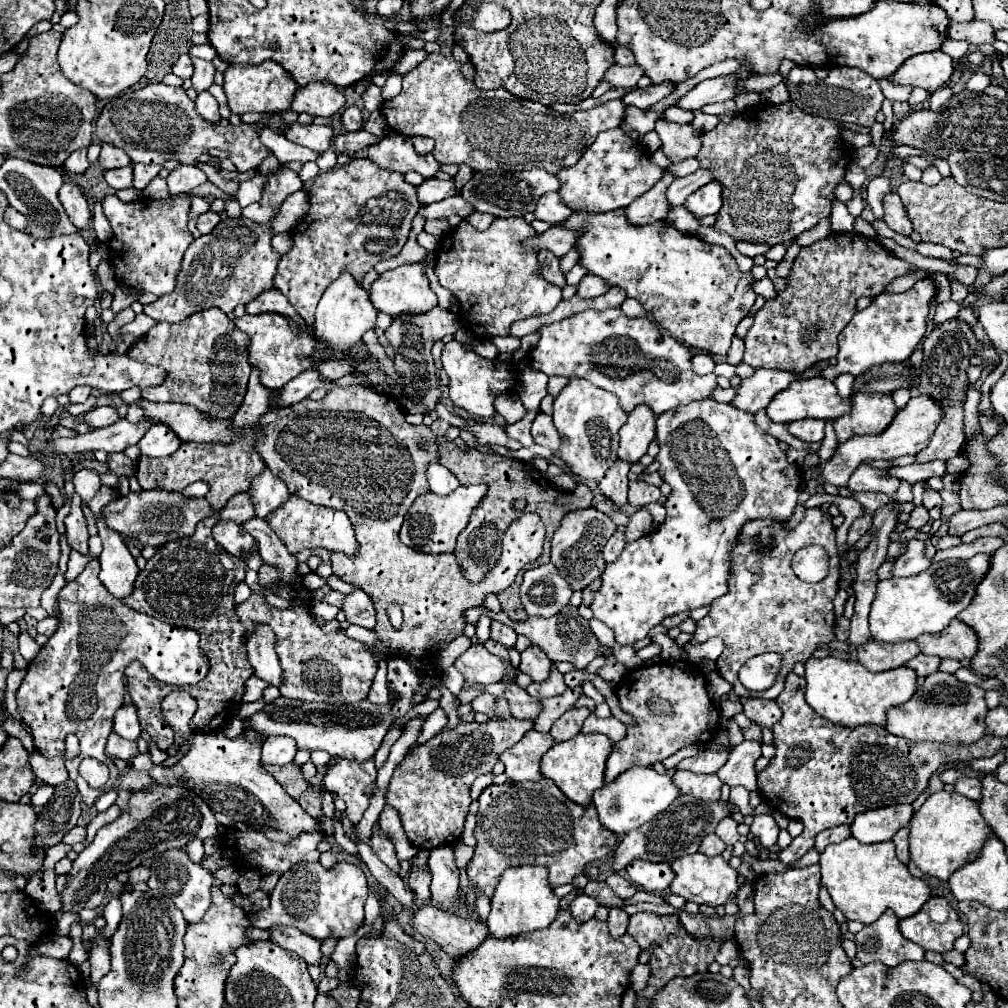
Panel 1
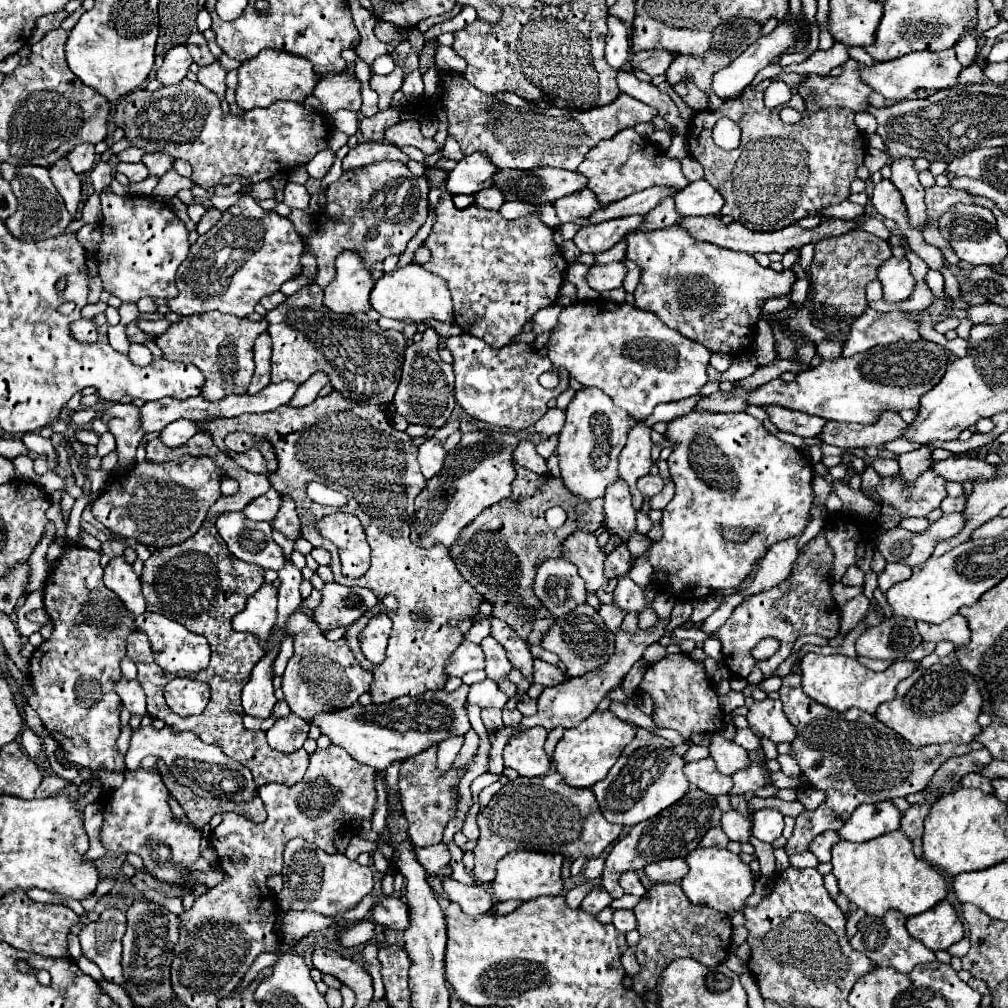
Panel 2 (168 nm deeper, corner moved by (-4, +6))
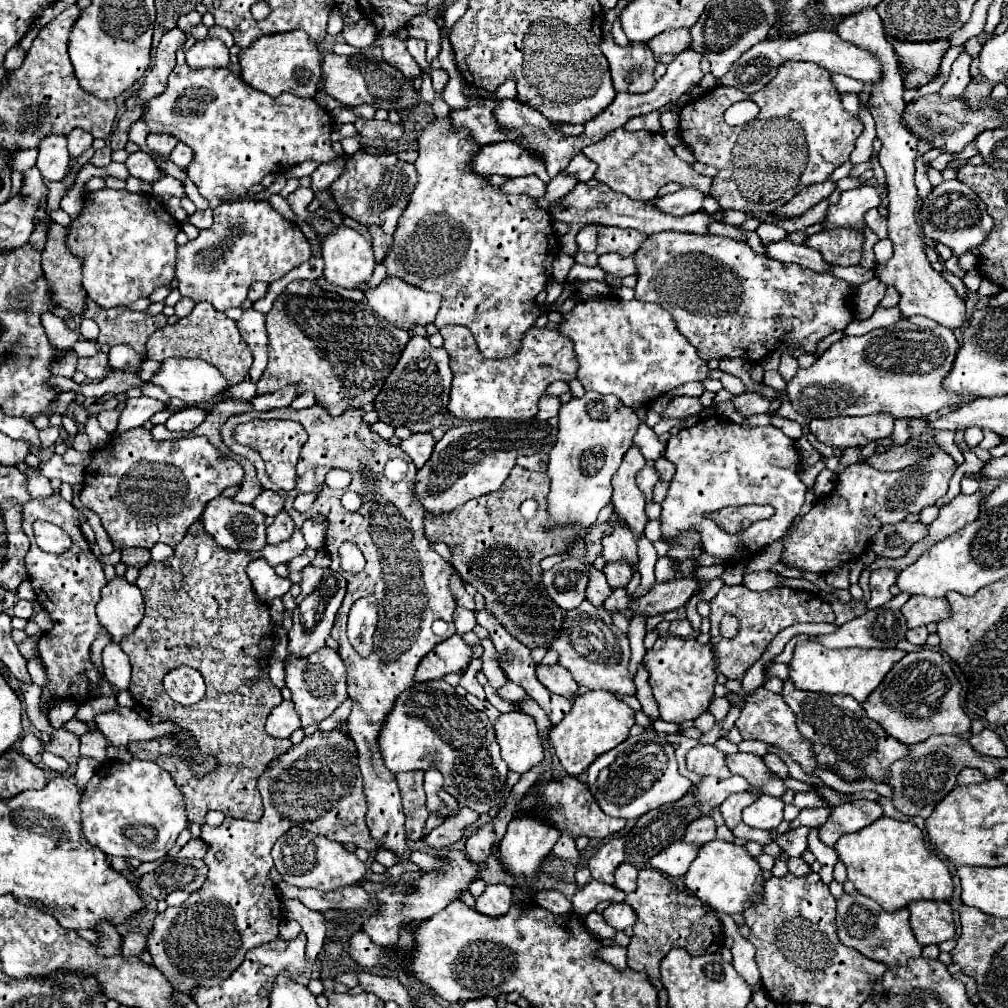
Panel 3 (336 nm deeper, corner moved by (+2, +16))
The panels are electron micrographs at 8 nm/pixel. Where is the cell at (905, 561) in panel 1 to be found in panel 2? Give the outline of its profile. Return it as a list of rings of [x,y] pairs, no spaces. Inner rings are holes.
[[[902,562],[886,564],[884,572],[878,576],[878,588],[880,588],[882,592],[886,592],[892,584],[896,584],[896,582],[902,582],[902,580],[910,578],[910,574],[912,574],[912,568],[910,568],[910,566],[906,566],[906,564],[902,564]]]

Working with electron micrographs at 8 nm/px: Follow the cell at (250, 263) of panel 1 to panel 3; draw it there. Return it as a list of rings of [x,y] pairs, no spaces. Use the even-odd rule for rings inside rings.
[[[268,200],[226,202],[214,208],[214,224],[210,230],[204,230],[196,240],[178,246],[178,290],[194,302],[210,302],[216,310],[224,312],[246,300],[252,282],[262,280],[270,284],[310,256],[310,244],[302,230],[284,220]]]

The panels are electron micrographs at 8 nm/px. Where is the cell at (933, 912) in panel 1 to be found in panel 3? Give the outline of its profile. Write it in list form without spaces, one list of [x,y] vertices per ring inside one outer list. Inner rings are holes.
[[[912,902],[908,910],[918,944],[940,944],[956,936],[956,924],[948,902]]]

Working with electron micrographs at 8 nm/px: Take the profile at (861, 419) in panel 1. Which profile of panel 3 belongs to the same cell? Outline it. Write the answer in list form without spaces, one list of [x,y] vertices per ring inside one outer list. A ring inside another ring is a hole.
[[[872,414],[862,418],[826,418],[810,420],[810,432],[818,442],[846,450],[846,448],[864,448],[870,442],[888,438],[894,430],[894,420],[884,414]]]

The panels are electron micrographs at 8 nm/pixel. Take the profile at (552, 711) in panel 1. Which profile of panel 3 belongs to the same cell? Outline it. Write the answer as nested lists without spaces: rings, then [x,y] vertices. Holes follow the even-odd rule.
[[[667,556],[659,557],[655,567],[656,583],[680,576],[680,572],[676,567],[678,567],[678,564]]]

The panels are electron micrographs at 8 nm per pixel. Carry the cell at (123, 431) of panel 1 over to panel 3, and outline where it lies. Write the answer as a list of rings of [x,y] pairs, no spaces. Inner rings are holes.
[[[242,380],[232,386],[232,392],[228,392],[228,398],[240,398],[250,402],[256,396],[256,384],[250,380]]]

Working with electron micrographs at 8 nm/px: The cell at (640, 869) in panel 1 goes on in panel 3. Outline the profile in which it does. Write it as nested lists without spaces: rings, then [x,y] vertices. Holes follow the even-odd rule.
[[[674,842],[660,854],[656,854],[650,864],[652,868],[668,874],[670,878],[680,878],[688,872],[692,860],[698,856],[700,846],[698,844],[688,844],[688,842]]]

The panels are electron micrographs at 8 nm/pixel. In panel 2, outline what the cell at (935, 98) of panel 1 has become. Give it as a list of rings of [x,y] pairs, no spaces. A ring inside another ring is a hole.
[[[974,64],[974,66],[968,66],[960,72],[958,76],[958,82],[960,84],[974,84],[974,82],[988,82],[988,78],[982,74],[982,66],[984,64]]]

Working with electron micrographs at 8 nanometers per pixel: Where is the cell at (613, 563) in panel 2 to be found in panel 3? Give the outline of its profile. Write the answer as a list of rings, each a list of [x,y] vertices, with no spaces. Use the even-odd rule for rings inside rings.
[[[620,562],[620,564],[606,564],[604,566],[604,574],[608,578],[610,590],[626,588],[628,582],[632,580],[632,568],[628,564],[624,564],[624,562]]]

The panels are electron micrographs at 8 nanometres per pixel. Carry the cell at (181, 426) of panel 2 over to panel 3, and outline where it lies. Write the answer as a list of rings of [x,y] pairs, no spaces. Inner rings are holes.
[[[188,406],[180,412],[176,412],[174,416],[168,418],[166,422],[166,428],[168,430],[174,430],[174,432],[192,432],[196,426],[200,426],[206,418],[206,410],[204,408],[198,408],[198,406]]]

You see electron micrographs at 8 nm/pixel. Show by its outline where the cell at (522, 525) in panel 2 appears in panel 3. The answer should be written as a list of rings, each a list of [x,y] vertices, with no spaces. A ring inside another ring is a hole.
[[[514,466],[500,490],[472,498],[452,512],[424,516],[426,538],[430,542],[448,544],[452,550],[452,566],[462,580],[470,582],[484,596],[486,610],[500,620],[510,636],[530,650],[536,646],[550,648],[552,640],[560,636],[566,618],[564,610],[554,604],[542,584],[540,560],[552,554],[564,554],[578,534],[578,528],[544,530],[548,522],[548,488],[546,472],[530,472],[522,466]],[[528,498],[538,502],[538,512],[532,520],[520,514],[520,504]]]

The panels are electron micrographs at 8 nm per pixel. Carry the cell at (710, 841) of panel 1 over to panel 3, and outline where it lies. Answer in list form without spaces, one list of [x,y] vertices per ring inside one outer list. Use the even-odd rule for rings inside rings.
[[[698,818],[692,824],[688,824],[686,834],[684,834],[684,842],[694,842],[694,844],[708,844],[716,838],[716,824],[712,818]]]

